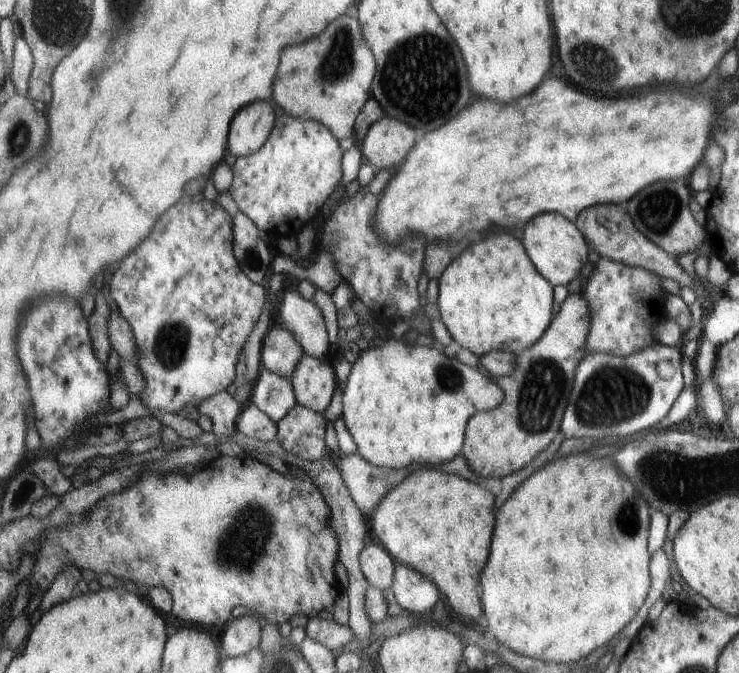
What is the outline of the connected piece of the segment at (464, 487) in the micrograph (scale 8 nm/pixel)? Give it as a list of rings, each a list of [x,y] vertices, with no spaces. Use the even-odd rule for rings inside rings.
[[[419,466],[380,503],[369,524],[398,562],[430,577],[439,586],[443,601],[447,605],[450,604],[456,612],[468,616],[468,620],[486,628],[487,615],[476,590],[481,580],[480,574],[488,562],[492,530],[495,530],[492,510],[494,510],[494,496],[488,490],[480,488],[474,482],[468,482],[462,476],[456,476],[454,473],[446,474],[446,471],[440,472],[435,466],[430,468]]]

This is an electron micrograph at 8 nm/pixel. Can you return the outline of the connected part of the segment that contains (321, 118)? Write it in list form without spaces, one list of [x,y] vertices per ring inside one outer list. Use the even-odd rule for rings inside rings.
[[[344,16],[320,38],[284,50],[284,62],[272,101],[288,115],[324,123],[339,140],[354,138],[359,116],[374,96],[372,90],[378,72],[378,59],[360,20]]]

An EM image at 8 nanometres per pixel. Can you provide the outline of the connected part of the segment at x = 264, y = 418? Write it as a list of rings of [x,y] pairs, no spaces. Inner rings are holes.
[[[254,402],[243,409],[237,426],[248,437],[262,442],[272,442],[279,438],[278,423]]]

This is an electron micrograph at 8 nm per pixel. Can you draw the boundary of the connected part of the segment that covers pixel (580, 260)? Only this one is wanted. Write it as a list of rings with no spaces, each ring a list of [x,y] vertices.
[[[541,214],[528,221],[521,242],[536,270],[553,286],[567,287],[588,260],[589,246],[575,223],[561,214]]]

